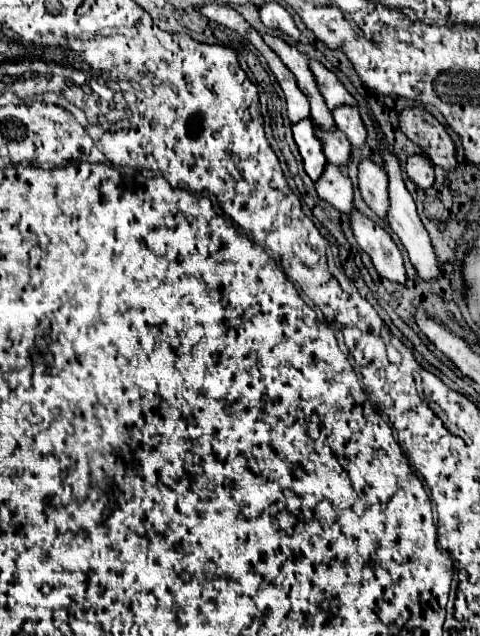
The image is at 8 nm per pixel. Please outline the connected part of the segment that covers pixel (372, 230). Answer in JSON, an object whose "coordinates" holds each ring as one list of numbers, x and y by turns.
{"coordinates":[[357,208,349,212,349,226,361,250,371,256,377,272,391,282,403,284,405,282,403,256,395,246,395,242,391,240,389,232,385,232,381,226,377,226,373,220,361,214]]}

